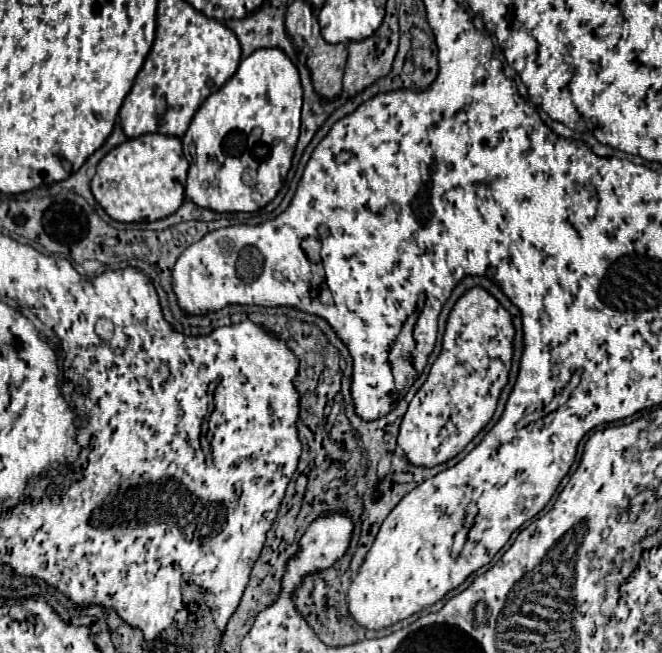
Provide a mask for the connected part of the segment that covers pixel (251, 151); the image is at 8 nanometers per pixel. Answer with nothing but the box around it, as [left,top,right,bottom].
[183,50,301,212]

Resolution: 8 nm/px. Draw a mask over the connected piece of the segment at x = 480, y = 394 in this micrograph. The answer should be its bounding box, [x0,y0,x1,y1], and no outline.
[399,286,513,466]

